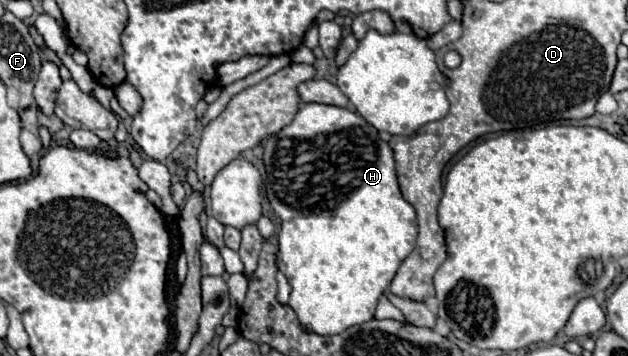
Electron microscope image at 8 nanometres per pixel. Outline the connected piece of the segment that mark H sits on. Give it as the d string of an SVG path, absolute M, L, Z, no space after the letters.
M303 104L289 126L285 126L277 136L271 136L271 138L265 140L263 162L265 162L265 168L267 168L267 198L269 198L275 214L281 218L277 268L287 276L287 280L289 280L289 284L293 288L288 304L295 310L301 326L305 330L315 332L315 334L331 336L331 334L343 332L345 328L349 328L353 324L369 322L373 318L373 314L375 314L375 306L377 306L379 296L391 284L399 264L409 256L409 252L415 246L415 238L417 238L415 208L401 194L401 188L399 188L399 182L397 182L397 174L395 174L393 150L389 148L387 142L383 142L379 138L377 130L363 116L359 116L357 112L351 112L347 108L329 106L329 104Z

